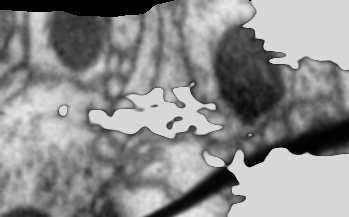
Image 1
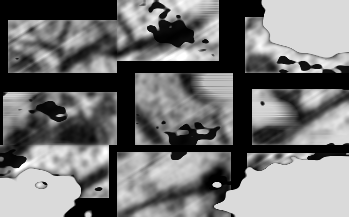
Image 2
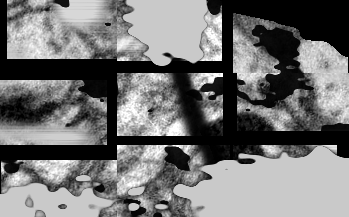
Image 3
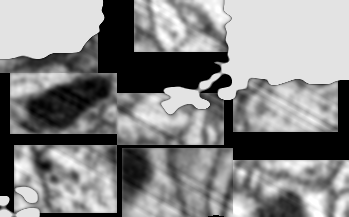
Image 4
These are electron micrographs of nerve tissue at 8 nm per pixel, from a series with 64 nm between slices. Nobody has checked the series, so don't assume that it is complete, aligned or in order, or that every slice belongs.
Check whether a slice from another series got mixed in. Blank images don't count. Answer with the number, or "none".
2

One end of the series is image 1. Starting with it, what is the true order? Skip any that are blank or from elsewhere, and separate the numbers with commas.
1, 4, 3

